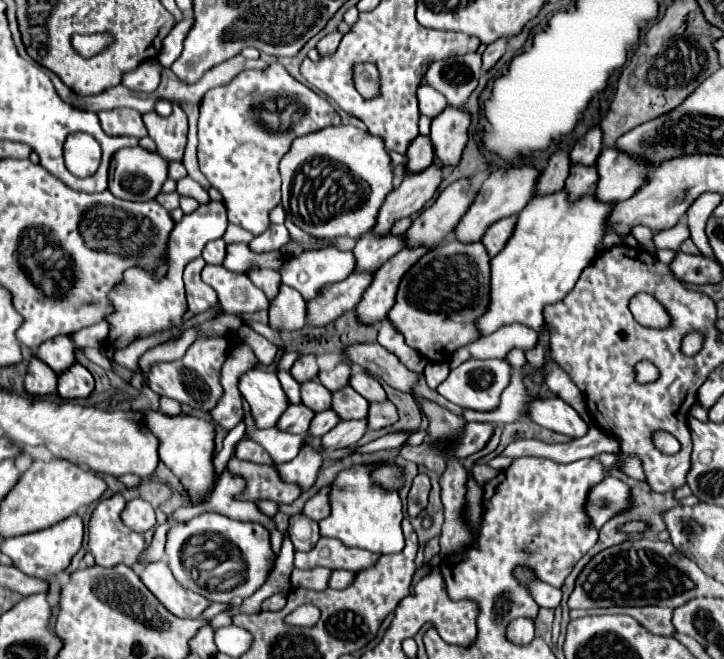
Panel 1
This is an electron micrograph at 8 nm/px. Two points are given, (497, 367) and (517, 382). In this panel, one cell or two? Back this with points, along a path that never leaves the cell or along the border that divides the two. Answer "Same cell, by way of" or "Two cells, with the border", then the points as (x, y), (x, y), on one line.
Two cells, with the border (465, 409), (480, 412), (495, 410), (500, 403), (501, 395), (504, 393), (504, 390), (507, 390), (509, 383), (512, 381), (513, 371)

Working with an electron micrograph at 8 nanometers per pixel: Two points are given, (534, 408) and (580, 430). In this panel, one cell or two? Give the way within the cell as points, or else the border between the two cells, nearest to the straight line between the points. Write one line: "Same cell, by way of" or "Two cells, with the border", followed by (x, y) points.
Same cell, by way of (556, 415), (573, 418)

